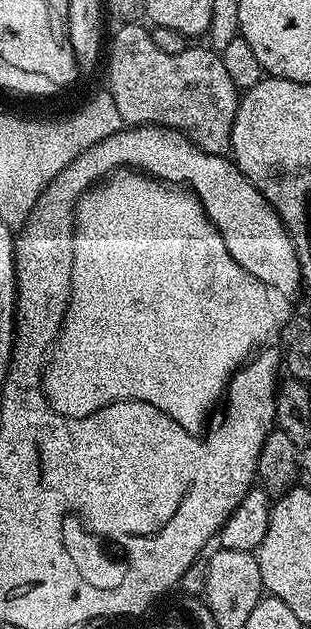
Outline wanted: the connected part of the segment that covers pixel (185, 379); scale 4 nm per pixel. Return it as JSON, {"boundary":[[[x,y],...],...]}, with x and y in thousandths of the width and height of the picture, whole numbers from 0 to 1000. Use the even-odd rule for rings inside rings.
{"boundary":[[[376,273],[334,285],[248,320],[222,488],[196,517],[196,529],[183,533],[164,556],[170,571],[161,576],[154,571],[138,588],[138,618],[174,658],[199,658],[219,665],[293,665],[318,649],[354,645],[360,639],[460,638],[511,649],[511,655],[550,661],[550,668],[563,668],[601,687],[643,692],[653,684],[646,676],[669,668],[685,644],[714,638],[749,593],[775,587],[817,558],[862,545],[852,542],[878,523],[894,523],[891,506],[865,488],[868,456],[842,444],[839,450],[833,444],[810,442],[814,439],[804,431],[778,426],[740,393],[723,390],[720,378],[685,361],[685,353],[662,343],[630,308],[595,299],[559,299],[450,273]]]}

